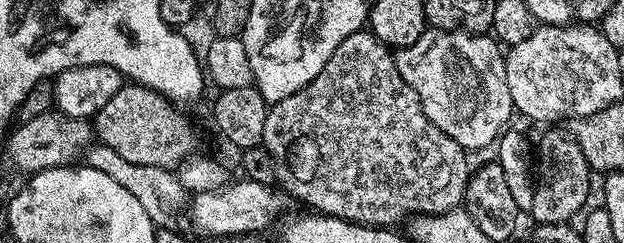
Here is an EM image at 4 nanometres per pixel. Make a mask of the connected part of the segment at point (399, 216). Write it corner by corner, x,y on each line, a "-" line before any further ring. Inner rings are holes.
360,31
341,39
337,51
333,51
333,55
329,55
329,63
325,63
325,67
321,67
317,79
310,81
301,91
289,95
289,99
276,101
268,108
262,144
269,151
269,155
273,155
279,176
278,184
290,193
296,202
304,201
305,204
311,205
307,207
320,214
339,217
343,221
354,221
357,225
395,227
398,226
395,225
398,221
403,223
416,215
444,213
450,209
458,209
464,204
467,196
468,170
447,169
444,173
439,170
446,163
451,149
456,148
455,141
446,137
425,115
425,111
421,107
421,99
417,99
417,91
413,91
413,87
409,87
409,83
405,83
405,79
401,79
401,71
397,71
392,50
388,46
382,45
369,31

